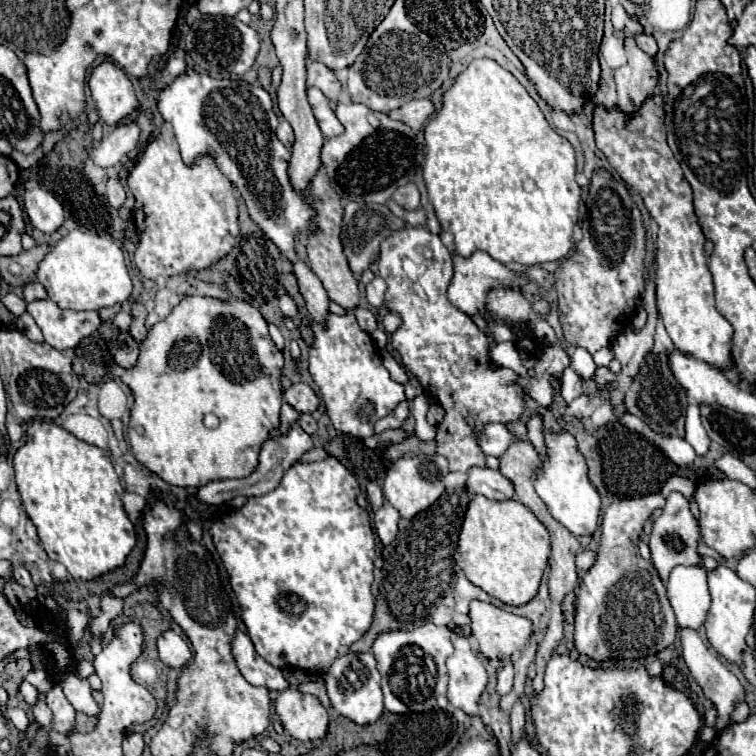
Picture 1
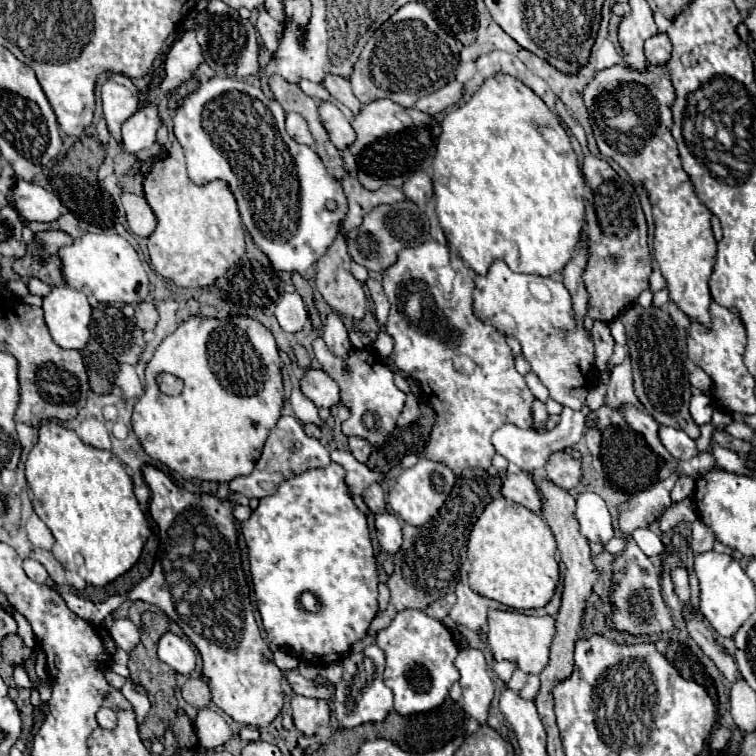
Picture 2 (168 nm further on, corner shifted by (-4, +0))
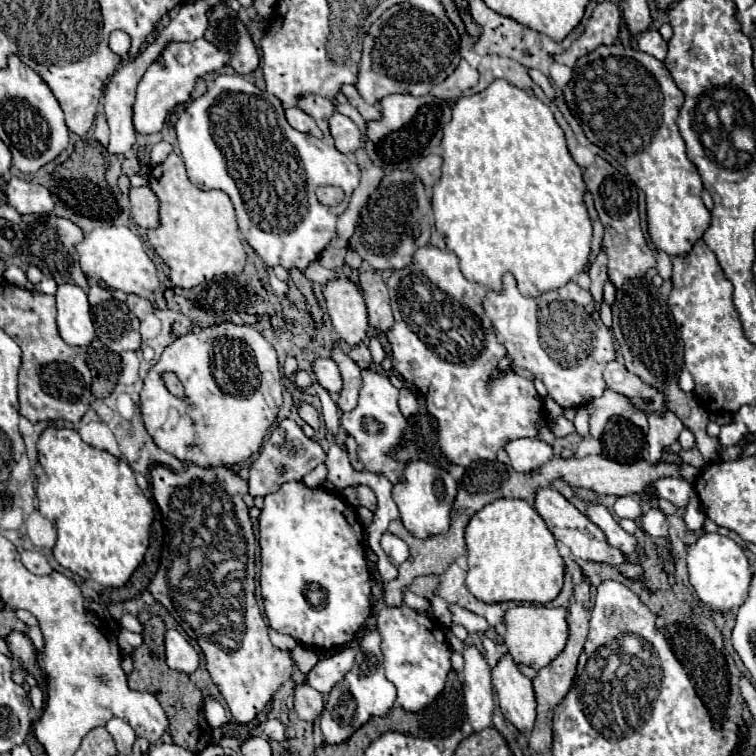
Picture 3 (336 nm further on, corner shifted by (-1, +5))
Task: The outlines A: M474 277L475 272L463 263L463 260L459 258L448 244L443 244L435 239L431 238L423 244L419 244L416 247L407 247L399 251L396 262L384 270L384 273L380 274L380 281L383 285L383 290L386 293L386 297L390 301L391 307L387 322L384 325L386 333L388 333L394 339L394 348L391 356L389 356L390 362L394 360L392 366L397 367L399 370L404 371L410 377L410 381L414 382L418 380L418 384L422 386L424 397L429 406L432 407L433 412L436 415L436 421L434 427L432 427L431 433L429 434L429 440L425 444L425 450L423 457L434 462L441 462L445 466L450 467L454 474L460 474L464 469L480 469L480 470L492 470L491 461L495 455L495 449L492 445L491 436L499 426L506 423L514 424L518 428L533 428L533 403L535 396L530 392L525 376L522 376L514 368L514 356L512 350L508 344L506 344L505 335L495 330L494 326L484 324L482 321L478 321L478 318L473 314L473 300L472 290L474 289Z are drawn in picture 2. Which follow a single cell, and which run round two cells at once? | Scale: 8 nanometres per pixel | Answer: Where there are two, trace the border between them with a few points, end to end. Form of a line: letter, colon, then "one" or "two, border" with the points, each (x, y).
A: one

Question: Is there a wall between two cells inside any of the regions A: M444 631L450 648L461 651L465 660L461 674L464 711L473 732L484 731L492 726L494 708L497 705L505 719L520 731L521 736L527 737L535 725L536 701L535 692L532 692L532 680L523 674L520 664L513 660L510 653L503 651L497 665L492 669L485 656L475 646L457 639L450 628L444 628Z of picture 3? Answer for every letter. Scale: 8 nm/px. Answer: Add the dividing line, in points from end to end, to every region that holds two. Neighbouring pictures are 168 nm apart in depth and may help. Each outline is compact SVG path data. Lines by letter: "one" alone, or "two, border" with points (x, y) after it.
A: two, border (492, 669), (491, 685), (497, 704)

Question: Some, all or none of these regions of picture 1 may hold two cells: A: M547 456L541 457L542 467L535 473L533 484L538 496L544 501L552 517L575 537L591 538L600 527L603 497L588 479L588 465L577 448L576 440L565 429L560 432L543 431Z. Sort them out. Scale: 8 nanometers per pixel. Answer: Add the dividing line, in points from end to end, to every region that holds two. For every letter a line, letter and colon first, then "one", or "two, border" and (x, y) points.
A: one

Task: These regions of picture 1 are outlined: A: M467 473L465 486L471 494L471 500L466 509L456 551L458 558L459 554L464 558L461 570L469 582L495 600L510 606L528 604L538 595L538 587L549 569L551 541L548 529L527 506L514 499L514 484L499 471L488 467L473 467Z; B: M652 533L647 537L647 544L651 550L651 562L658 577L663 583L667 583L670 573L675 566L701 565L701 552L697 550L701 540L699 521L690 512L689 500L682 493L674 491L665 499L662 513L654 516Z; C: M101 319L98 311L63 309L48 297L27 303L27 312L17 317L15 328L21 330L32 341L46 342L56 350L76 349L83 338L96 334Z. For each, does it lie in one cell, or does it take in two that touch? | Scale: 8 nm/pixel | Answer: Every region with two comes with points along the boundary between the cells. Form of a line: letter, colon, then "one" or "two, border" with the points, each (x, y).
A: two, border (471, 495), (481, 494), (490, 499), (498, 500), (513, 499)
B: one
C: two, border (27, 312), (39, 328), (43, 341)

